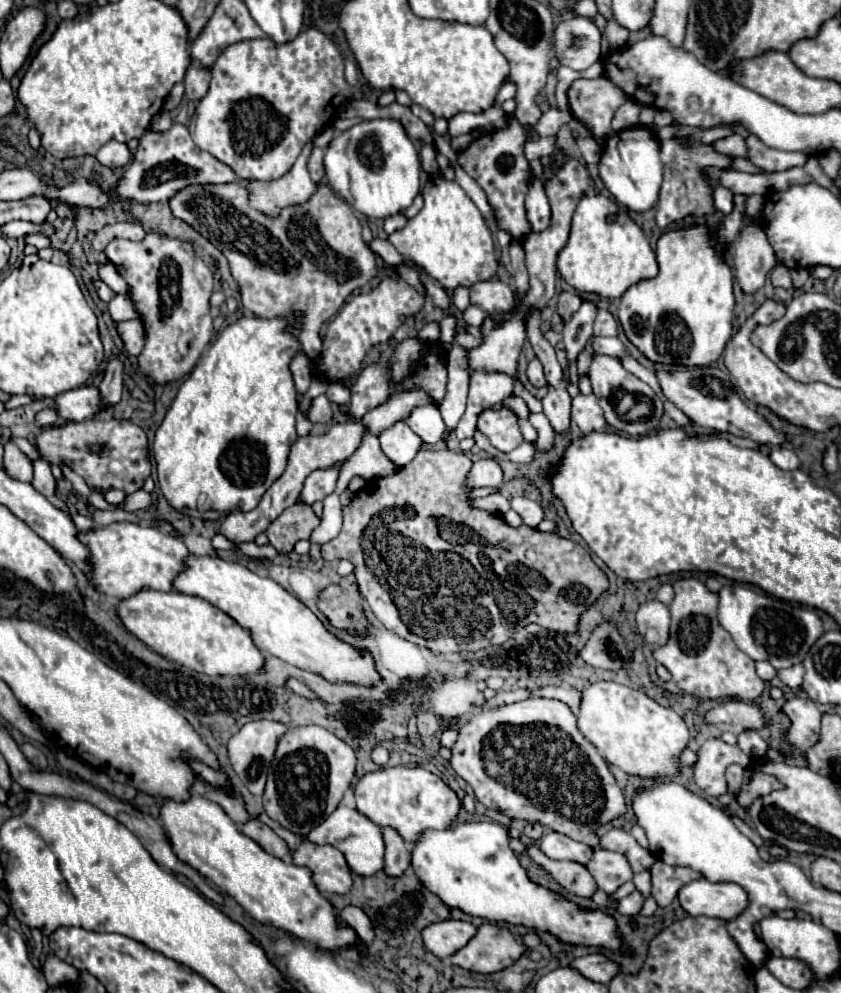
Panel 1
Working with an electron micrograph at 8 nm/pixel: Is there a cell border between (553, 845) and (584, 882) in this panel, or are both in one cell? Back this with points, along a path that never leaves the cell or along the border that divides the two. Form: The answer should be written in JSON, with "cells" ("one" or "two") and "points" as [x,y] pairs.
{"cells":"two","points":[[537,842],[539,848],[545,853],[545,856],[548,856],[552,861],[577,861],[583,863],[584,865],[587,865]]}

